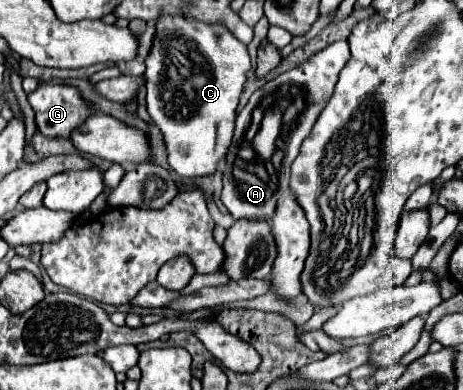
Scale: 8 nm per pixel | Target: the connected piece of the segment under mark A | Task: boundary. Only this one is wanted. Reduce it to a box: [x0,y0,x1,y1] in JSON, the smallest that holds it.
[222,40,350,222]

